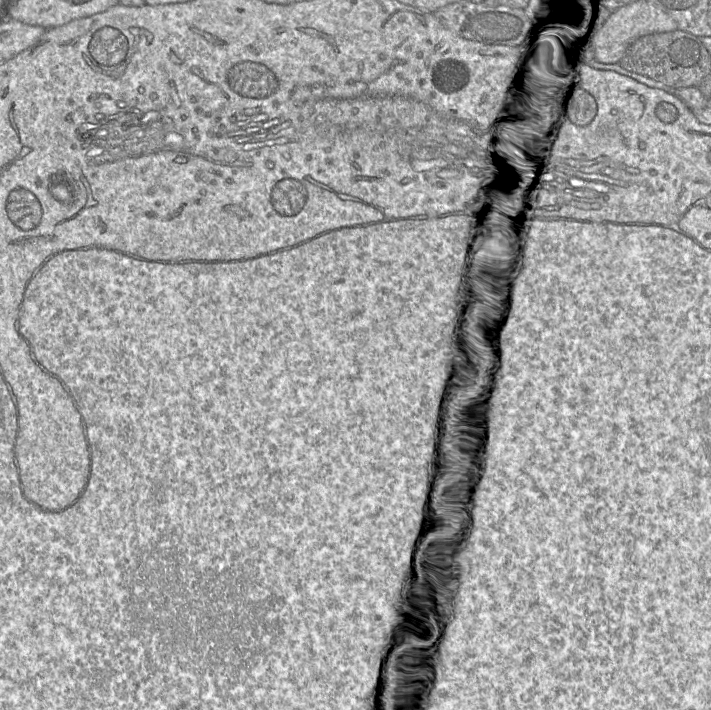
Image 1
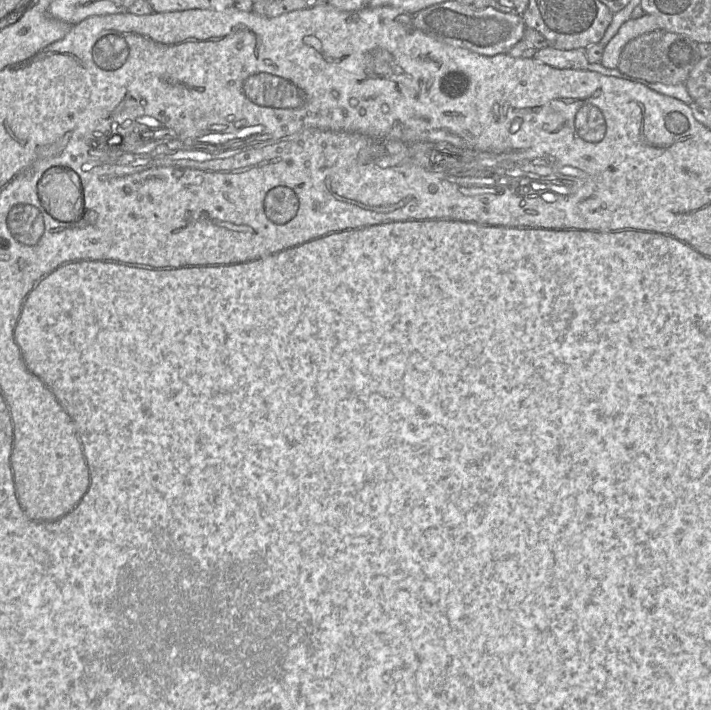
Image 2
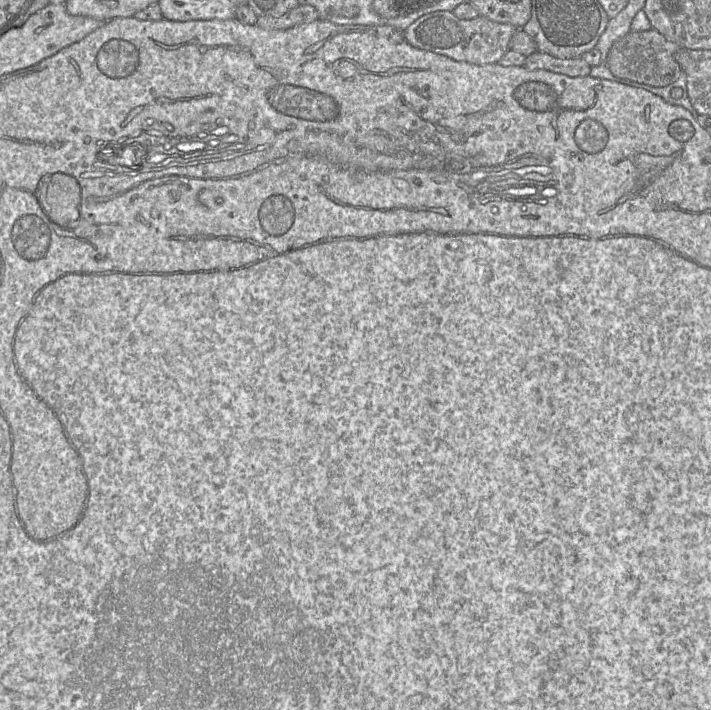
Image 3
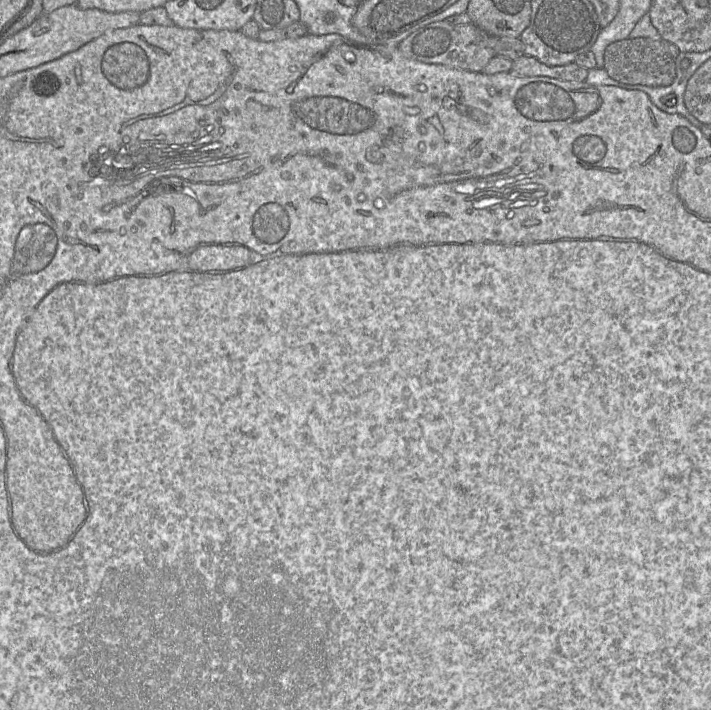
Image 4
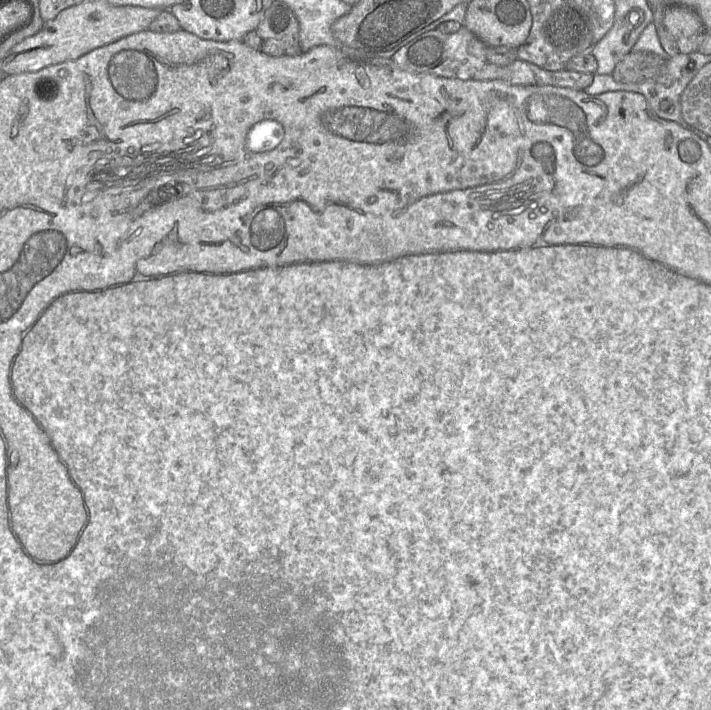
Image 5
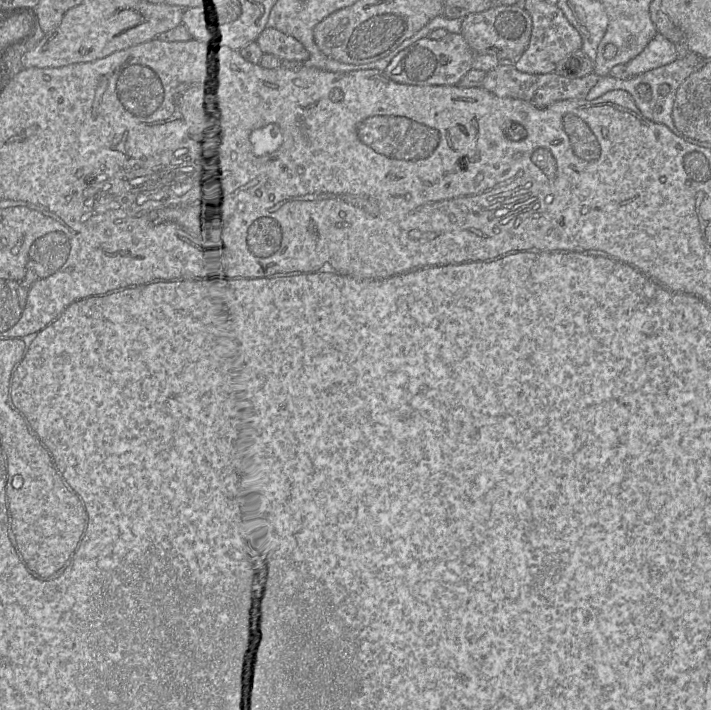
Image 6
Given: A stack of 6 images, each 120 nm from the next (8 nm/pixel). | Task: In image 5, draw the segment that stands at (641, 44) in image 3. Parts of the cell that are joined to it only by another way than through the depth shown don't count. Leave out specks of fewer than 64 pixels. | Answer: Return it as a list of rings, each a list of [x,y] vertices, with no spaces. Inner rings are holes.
[[[630,51],[617,62],[611,75],[616,82],[642,83],[659,76],[665,65],[666,60],[653,52]]]

